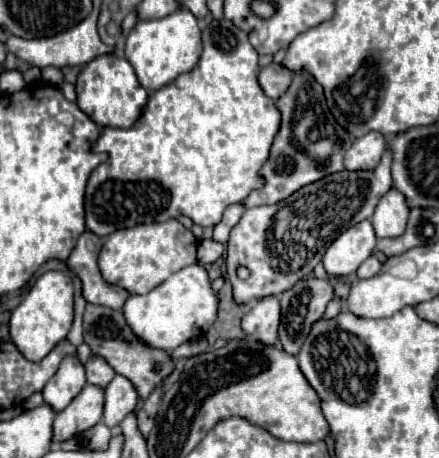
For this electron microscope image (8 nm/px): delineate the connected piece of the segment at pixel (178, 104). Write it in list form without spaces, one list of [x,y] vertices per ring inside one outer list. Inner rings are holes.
[[[229,19],[211,21],[203,29],[203,55],[195,69],[181,73],[173,83],[155,91],[131,129],[107,127],[97,139],[93,151],[109,153],[109,165],[99,165],[89,177],[85,193],[87,229],[105,237],[119,227],[167,221],[179,215],[187,215],[201,227],[213,227],[229,205],[243,203],[251,191],[263,187],[261,167],[269,159],[281,113],[275,101],[261,89],[257,73],[259,55],[251,47],[247,33]]]

